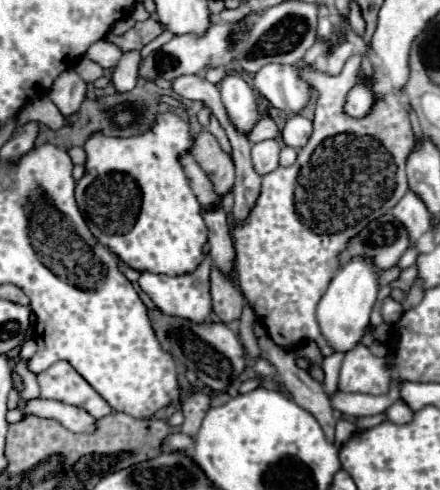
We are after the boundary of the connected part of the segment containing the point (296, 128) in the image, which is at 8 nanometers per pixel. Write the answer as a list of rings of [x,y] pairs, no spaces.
[[[294,115],[292,119],[288,119],[282,129],[282,141],[294,149],[304,147],[310,135],[312,135],[312,121],[304,119],[302,115]]]

